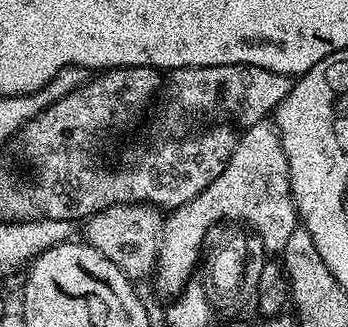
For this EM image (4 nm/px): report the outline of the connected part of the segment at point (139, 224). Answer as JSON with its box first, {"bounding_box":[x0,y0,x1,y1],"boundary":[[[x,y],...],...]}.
{"bounding_box":[86,202,165,280],"boundary":[[[134,202],[124,206],[110,206],[91,215],[86,223],[86,241],[101,256],[113,260],[125,277],[138,280],[150,279],[155,272],[155,262],[159,259],[159,241],[163,235],[165,214],[158,206],[148,206],[146,202]]]}

